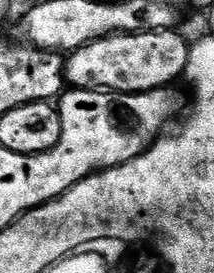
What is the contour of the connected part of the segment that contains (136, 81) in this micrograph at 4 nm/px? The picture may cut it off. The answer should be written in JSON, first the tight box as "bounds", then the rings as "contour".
{"bounds":[65,29,190,93],"contour":[[[171,29],[154,33],[114,33],[111,37],[87,43],[83,48],[68,54],[65,80],[75,89],[103,89],[115,93],[146,93],[172,86],[185,77],[185,68],[189,62],[190,42],[184,41],[179,34]]]}

